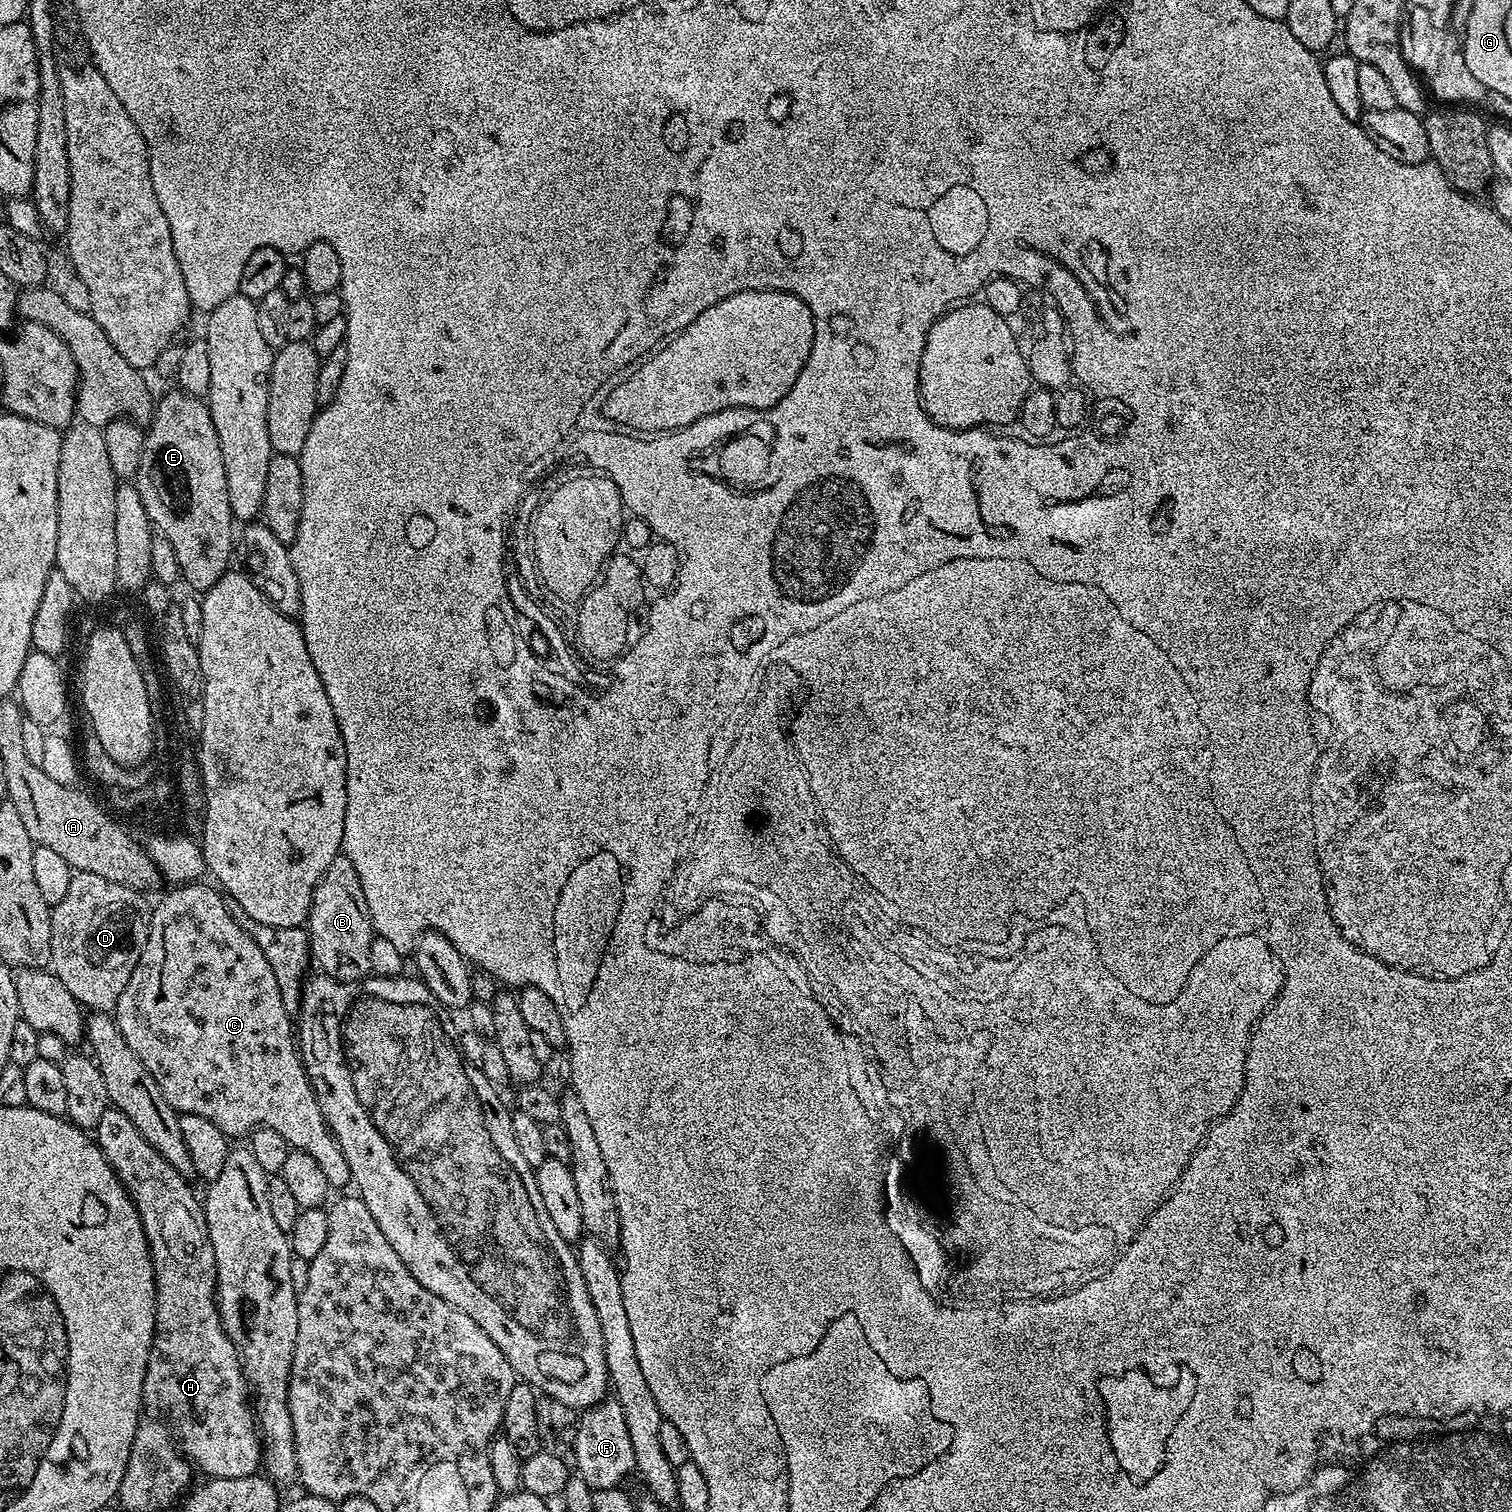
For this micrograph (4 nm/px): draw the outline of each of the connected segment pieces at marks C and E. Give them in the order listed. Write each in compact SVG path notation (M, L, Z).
M204 882L172 886L167 889L169 892L154 904L152 928L148 932L142 958L138 958L138 966L134 966L134 974L130 974L130 982L126 982L126 990L122 990L122 998L118 998L114 1009L118 1030L122 1030L122 1038L126 1038L126 1046L130 1046L130 1050L134 1050L138 1058L142 1058L142 1066L150 1070L166 1102L170 1102L170 1106L174 1106L177 1112L198 1114L198 1118L206 1118L209 1122L214 1122L214 1126L218 1126L218 1130L222 1130L222 1134L229 1138L244 1135L247 1137L261 1126L278 1130L278 1134L286 1138L289 1149L310 1154L310 1158L314 1158L314 1162L322 1166L329 1189L349 1187L352 1184L352 1171L346 1162L346 1154L342 1154L340 1143L324 1120L318 1098L314 1094L308 1075L304 1073L298 1044L294 1039L294 1020L282 1002L282 994L278 990L278 978L274 978L274 970L270 970L270 962L266 962L266 954L258 950L258 942L254 942L250 934L246 934L246 930L238 926L238 922L234 922L225 897L215 887L212 888L207 888Z
M171 390L154 404L154 415L147 427L142 450L142 462L138 466L134 483L146 514L152 519L153 529L159 535L170 538L174 554L178 554L178 566L183 583L189 584L196 594L212 589L230 571L232 560L232 524L230 494L226 490L226 466L222 462L222 446L218 442L218 430L214 430L212 415L207 403L199 396L191 396L179 390Z

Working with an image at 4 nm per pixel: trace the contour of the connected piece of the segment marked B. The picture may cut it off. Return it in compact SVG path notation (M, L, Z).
M342 854L336 856L326 874L322 874L312 895L306 927L312 947L311 959L323 975L355 984L371 973L372 919L366 906L366 894L362 894L362 882L358 882L358 870L354 870L354 862L350 862L350 858Z

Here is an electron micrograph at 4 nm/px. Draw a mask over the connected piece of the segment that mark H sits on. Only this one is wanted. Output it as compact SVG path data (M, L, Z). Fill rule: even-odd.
M110 1106L106 1114L102 1114L102 1122L98 1122L94 1130L94 1139L134 1202L152 1255L156 1287L156 1329L146 1366L143 1407L168 1412L166 1420L179 1447L185 1448L183 1451L195 1461L198 1468L200 1463L205 1477L225 1480L255 1476L262 1468L262 1437L253 1409L249 1401L248 1404L244 1401L244 1388L246 1392L250 1381L240 1359L240 1349L230 1339L224 1323L220 1321L214 1246L208 1237L201 1197L192 1193L188 1185L191 1184L189 1177L178 1174L178 1170L174 1170L174 1166L170 1166L170 1162L166 1162L166 1158L162 1158L162 1154L158 1154L158 1150L154 1150L146 1138L142 1138L142 1134L138 1134L134 1122L130 1122L130 1118L126 1118L126 1114L117 1108Z

